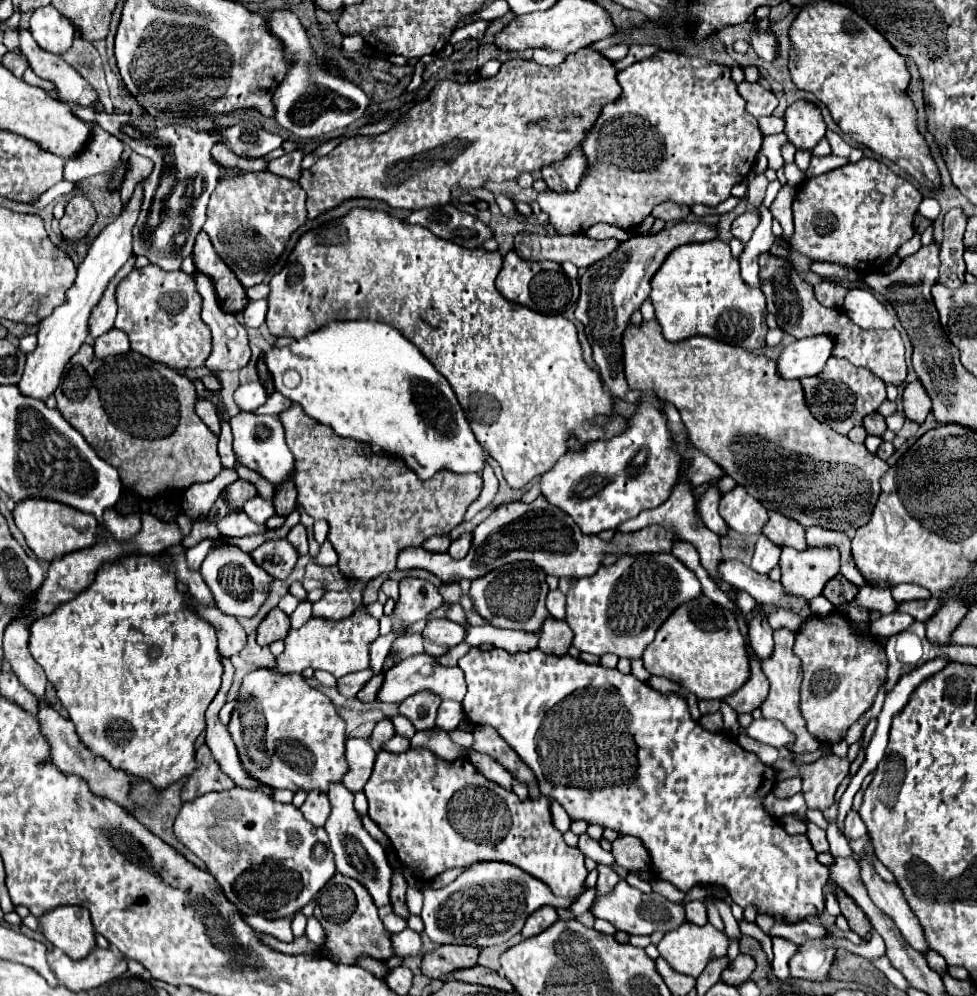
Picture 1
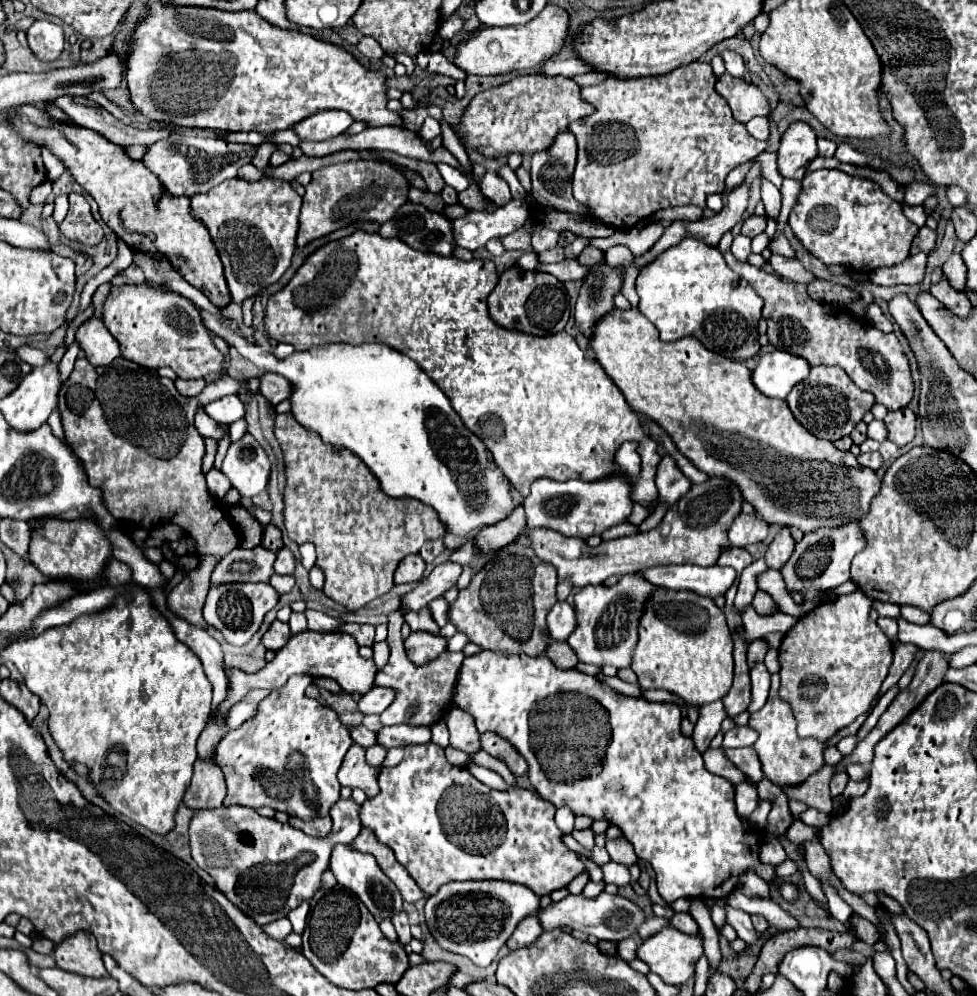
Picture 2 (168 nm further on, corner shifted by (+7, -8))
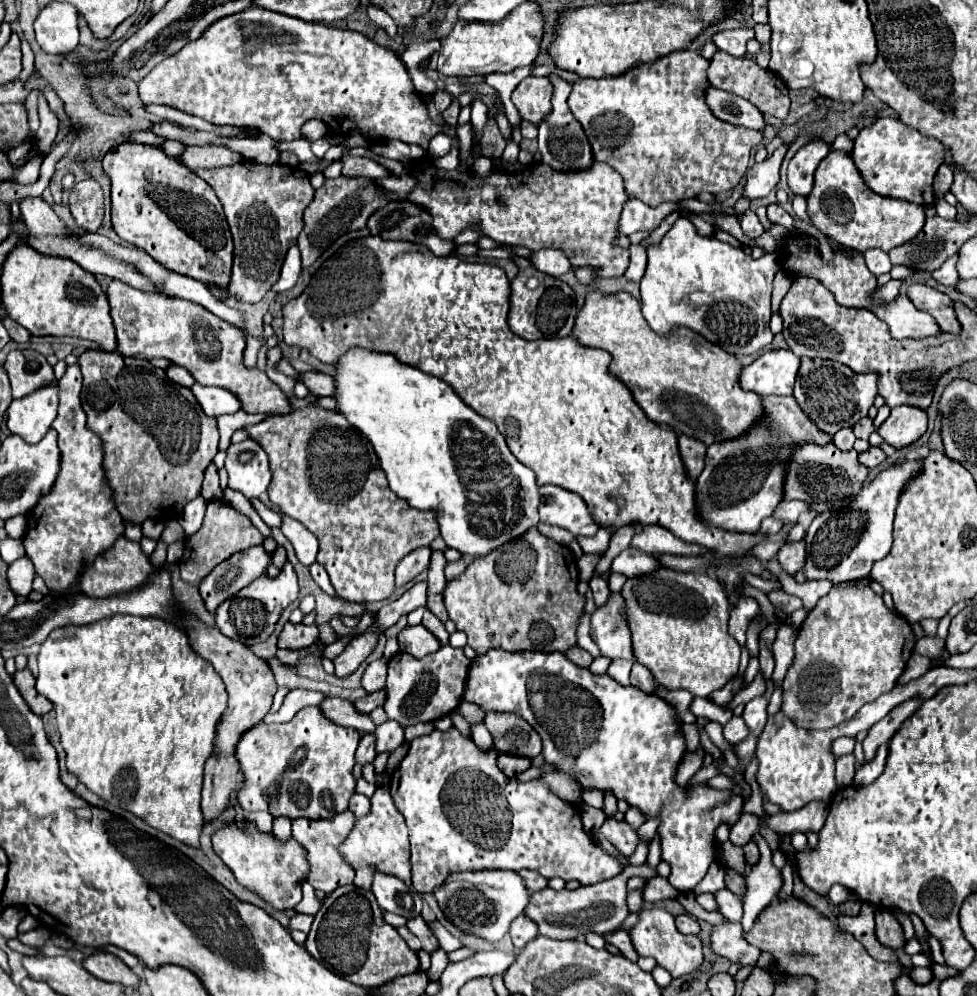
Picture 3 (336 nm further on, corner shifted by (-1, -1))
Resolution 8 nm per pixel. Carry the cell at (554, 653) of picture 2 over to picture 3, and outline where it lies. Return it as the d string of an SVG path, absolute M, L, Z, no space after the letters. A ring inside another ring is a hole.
M573 646L569 652L565 652L565 656L567 656L573 664L583 666L583 668L589 668L591 662L593 662L593 656L591 656L589 652L585 652L583 648L579 648L579 646Z

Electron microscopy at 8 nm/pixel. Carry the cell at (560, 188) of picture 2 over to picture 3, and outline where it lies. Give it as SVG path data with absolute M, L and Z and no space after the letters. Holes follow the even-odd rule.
M549 74L547 76L549 82L553 84L553 98L551 98L551 112L545 120L541 120L539 124L539 152L541 152L541 162L549 164L555 170L581 170L581 168L589 168L593 164L593 154L591 154L591 144L581 128L581 124L571 116L571 110L567 106L567 96L571 92L571 82L559 78L557 74Z

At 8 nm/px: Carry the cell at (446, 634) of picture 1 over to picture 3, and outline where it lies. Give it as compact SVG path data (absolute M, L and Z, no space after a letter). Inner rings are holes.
M405 626L397 636L401 652L407 652L415 658L423 658L427 654L437 652L439 640L425 626Z

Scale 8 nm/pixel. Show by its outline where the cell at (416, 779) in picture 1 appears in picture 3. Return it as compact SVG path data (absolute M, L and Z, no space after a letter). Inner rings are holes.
M455 726L441 732L441 730L433 730L431 734L427 736L419 736L411 742L411 748L407 752L407 756L403 758L401 766L399 766L399 776L395 776L395 772L391 774L391 796L395 800L395 806L397 810L405 816L407 820L407 828L409 828L409 840L411 840L411 874L413 874L413 888L417 892L433 892L437 886L441 886L445 882L445 878L451 874L451 872L465 872L465 870L487 870L487 868L501 868L501 870L513 870L513 872L519 872L519 870L535 870L539 872L541 876L545 878L563 878L563 880L577 880L581 886L591 886L591 884L597 884L597 882L603 882L603 880L609 880L613 876L617 876L621 870L623 870L623 864L619 862L617 856L611 856L607 854L595 840L591 834L587 834L583 830L583 824L581 824L581 812L579 808L575 808L571 802L565 802L561 800L557 794L553 794L549 790L549 786L543 782L543 780L531 780L531 782L517 782L517 780L511 780L507 778L501 768L497 766L497 750L481 750L477 748L477 744L463 736Z

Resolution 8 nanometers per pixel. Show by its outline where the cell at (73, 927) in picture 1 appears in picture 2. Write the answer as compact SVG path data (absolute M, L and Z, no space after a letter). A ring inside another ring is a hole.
M77 931L77 935L65 937L61 943L55 945L53 957L57 967L85 975L85 977L105 977L107 971L101 961L101 951L89 931Z

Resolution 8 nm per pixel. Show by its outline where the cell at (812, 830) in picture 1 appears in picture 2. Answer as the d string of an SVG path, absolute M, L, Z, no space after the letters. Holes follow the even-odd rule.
M787 857L781 865L779 865L779 869L777 869L777 875L781 877L781 879L787 879L787 877L791 877L793 873L797 873L799 869L797 869L797 863L791 859L791 857Z

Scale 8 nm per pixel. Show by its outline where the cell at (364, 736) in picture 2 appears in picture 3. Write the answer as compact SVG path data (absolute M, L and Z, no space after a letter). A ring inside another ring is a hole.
M325 698L319 704L319 708L335 724L357 728L359 732L373 732L375 730L375 724L373 724L371 716L357 712L355 706L349 700L343 700L343 698Z

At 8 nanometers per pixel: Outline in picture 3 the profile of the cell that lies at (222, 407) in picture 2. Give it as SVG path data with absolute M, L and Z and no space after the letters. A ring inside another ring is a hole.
M193 384L191 392L193 392L195 400L199 402L199 406L203 408L203 412L211 418L217 418L223 414L235 414L241 410L241 402L237 400L237 396L223 388Z

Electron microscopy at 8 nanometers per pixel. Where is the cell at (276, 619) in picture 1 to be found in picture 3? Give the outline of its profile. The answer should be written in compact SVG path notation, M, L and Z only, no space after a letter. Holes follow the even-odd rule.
M287 622L281 636L279 636L279 648L287 648L287 650L309 648L317 640L317 634L319 634L317 626Z

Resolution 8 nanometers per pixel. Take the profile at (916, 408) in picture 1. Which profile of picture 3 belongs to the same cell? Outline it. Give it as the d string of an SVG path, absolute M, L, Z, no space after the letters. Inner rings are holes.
M913 406L891 408L889 418L877 428L879 436L893 448L905 448L919 440L927 430L927 414Z

